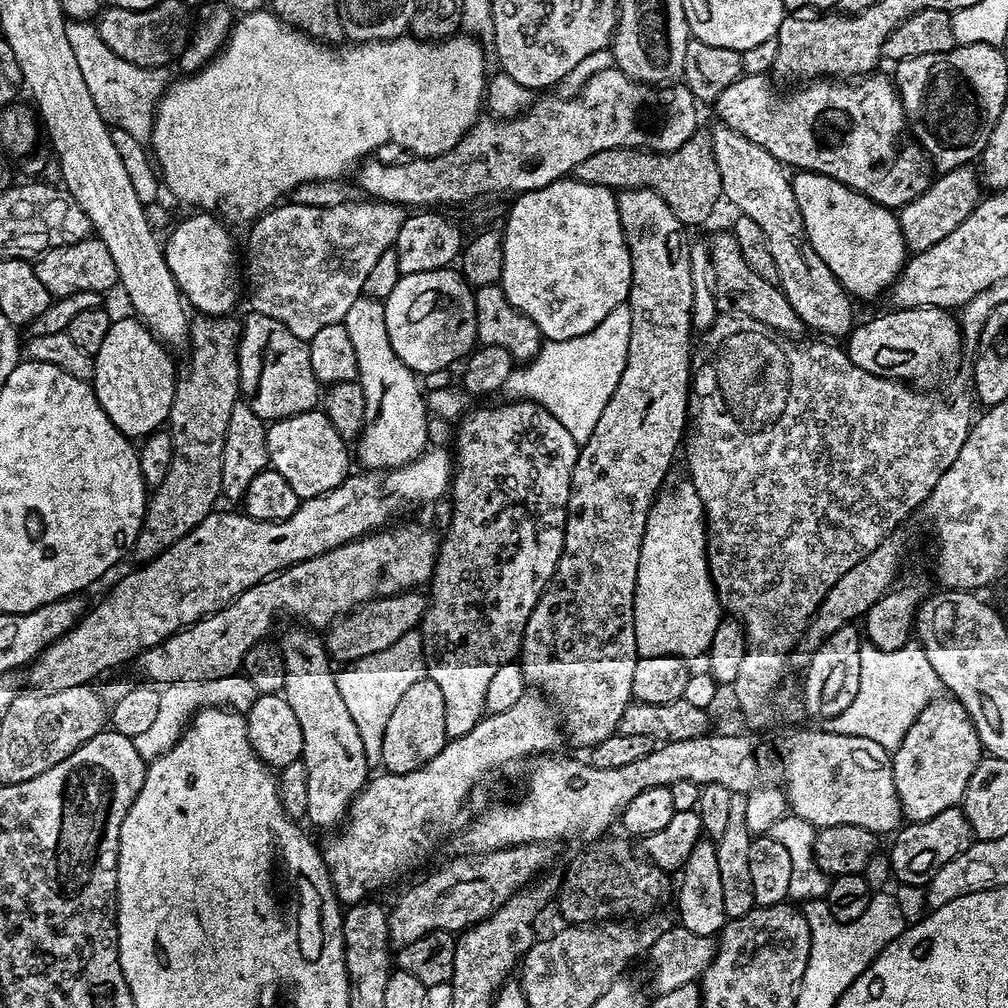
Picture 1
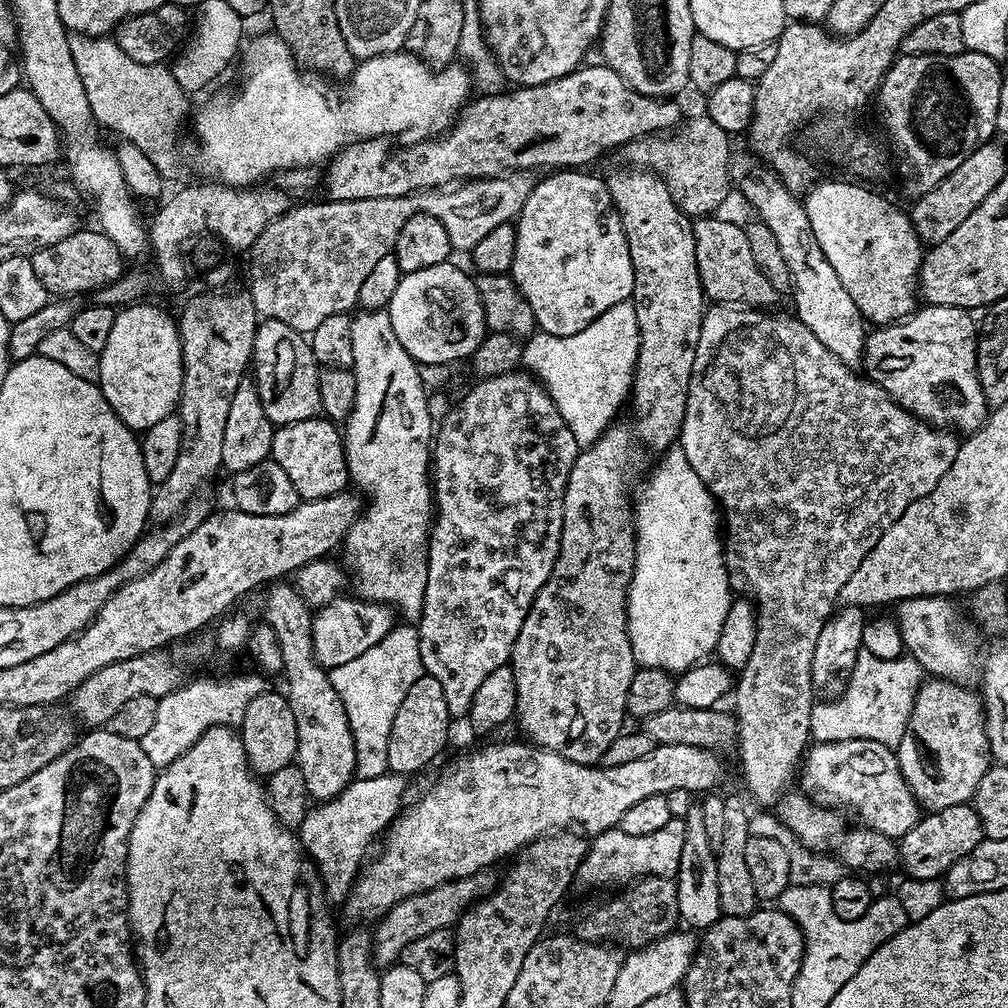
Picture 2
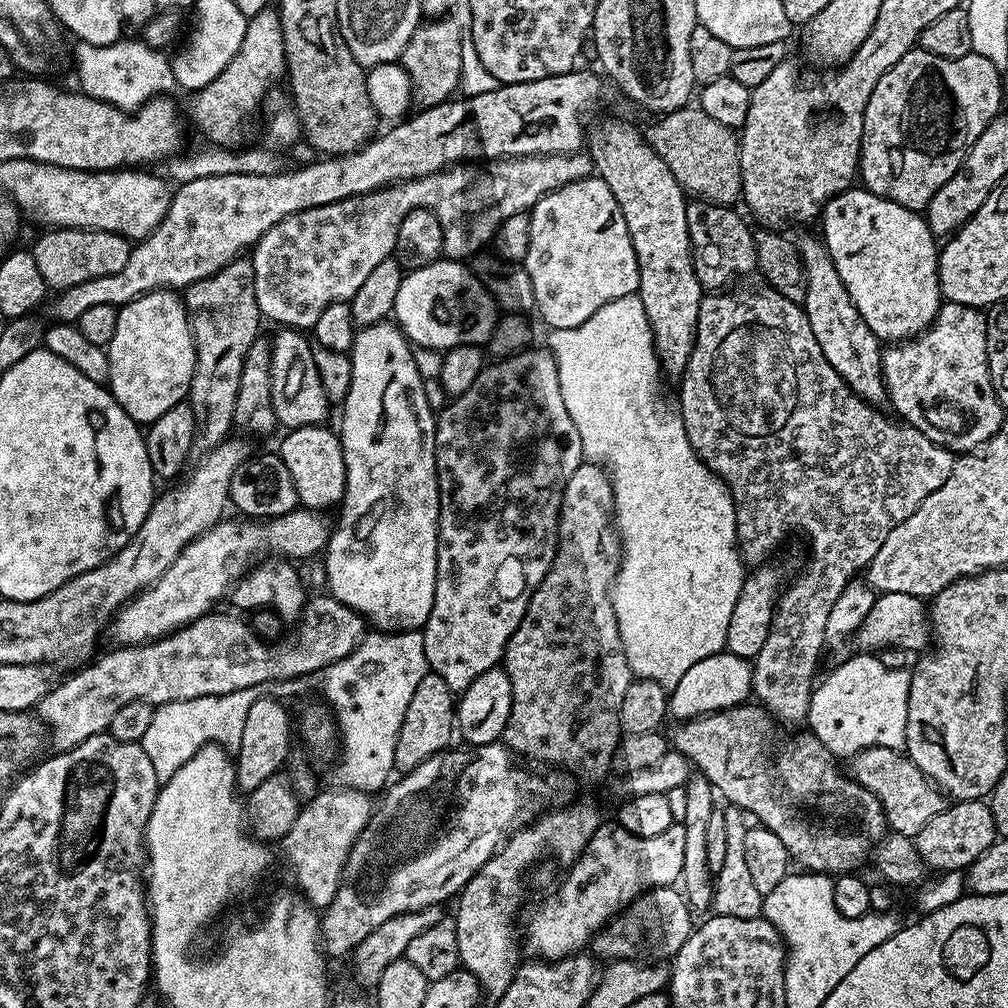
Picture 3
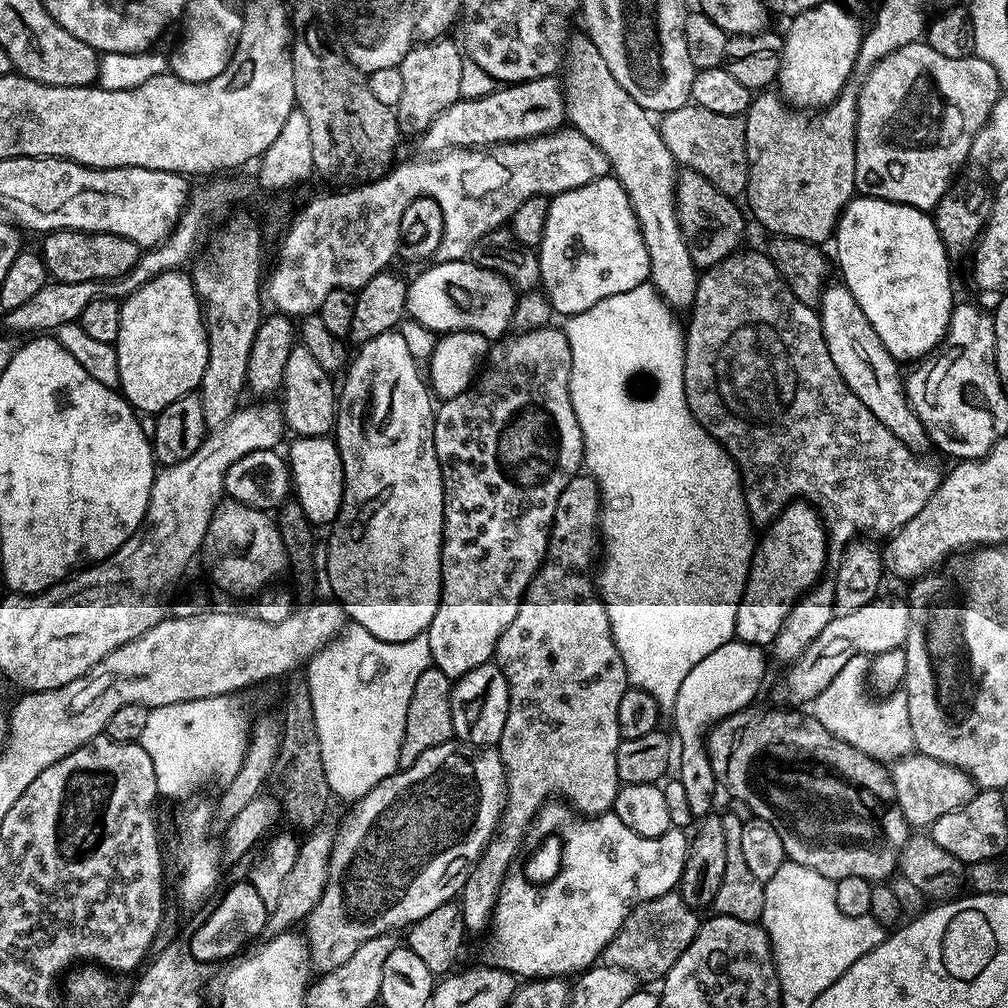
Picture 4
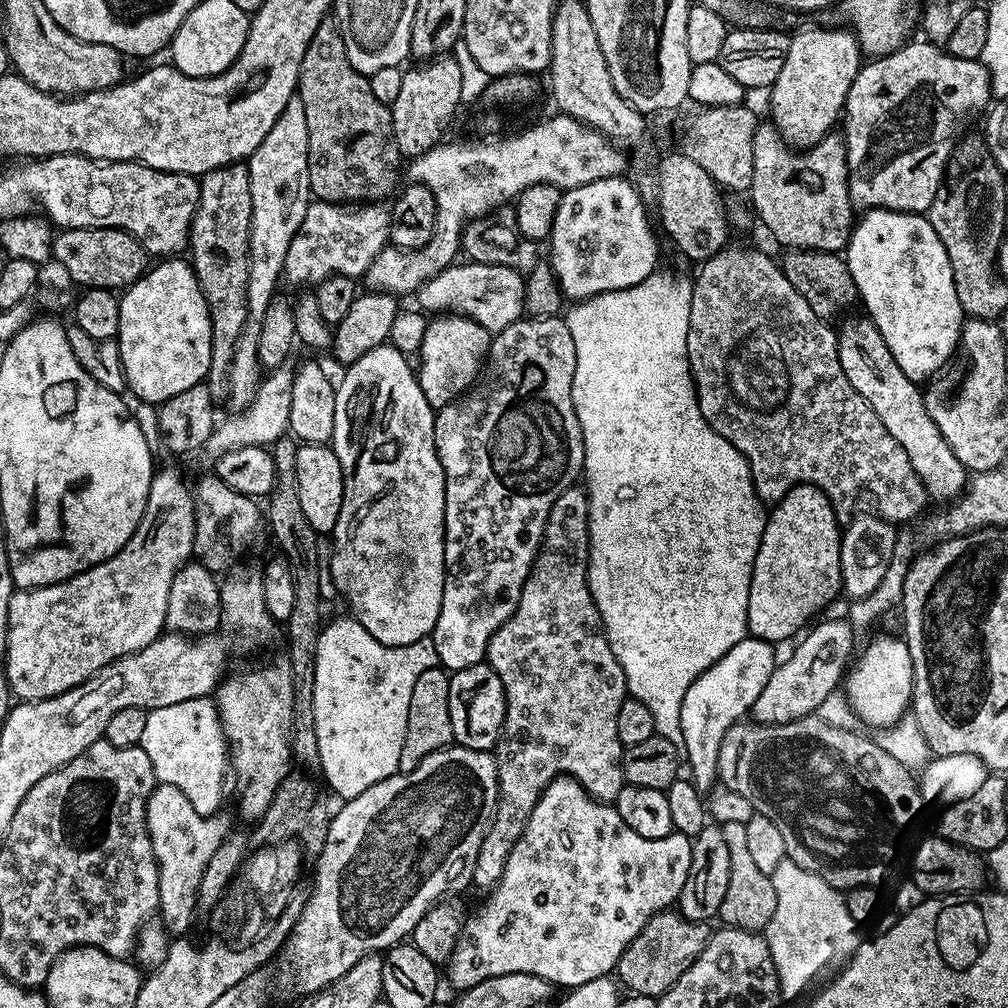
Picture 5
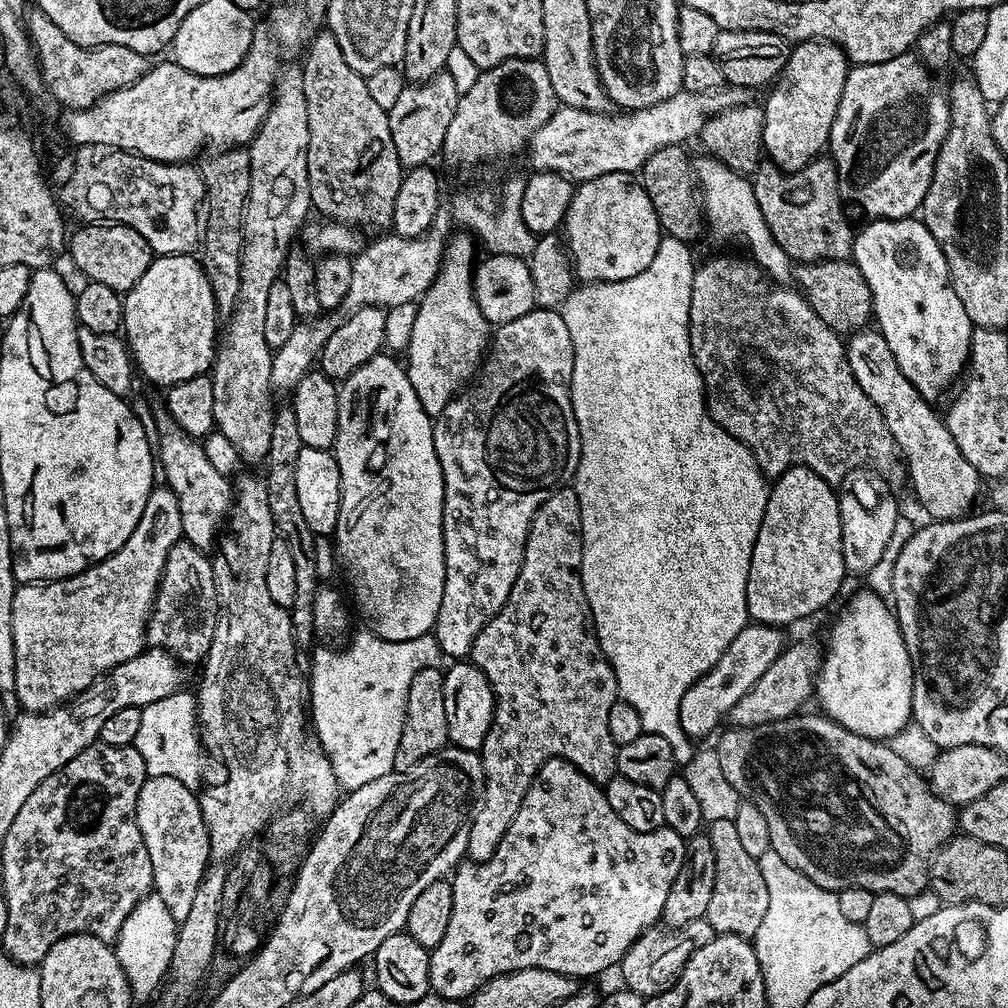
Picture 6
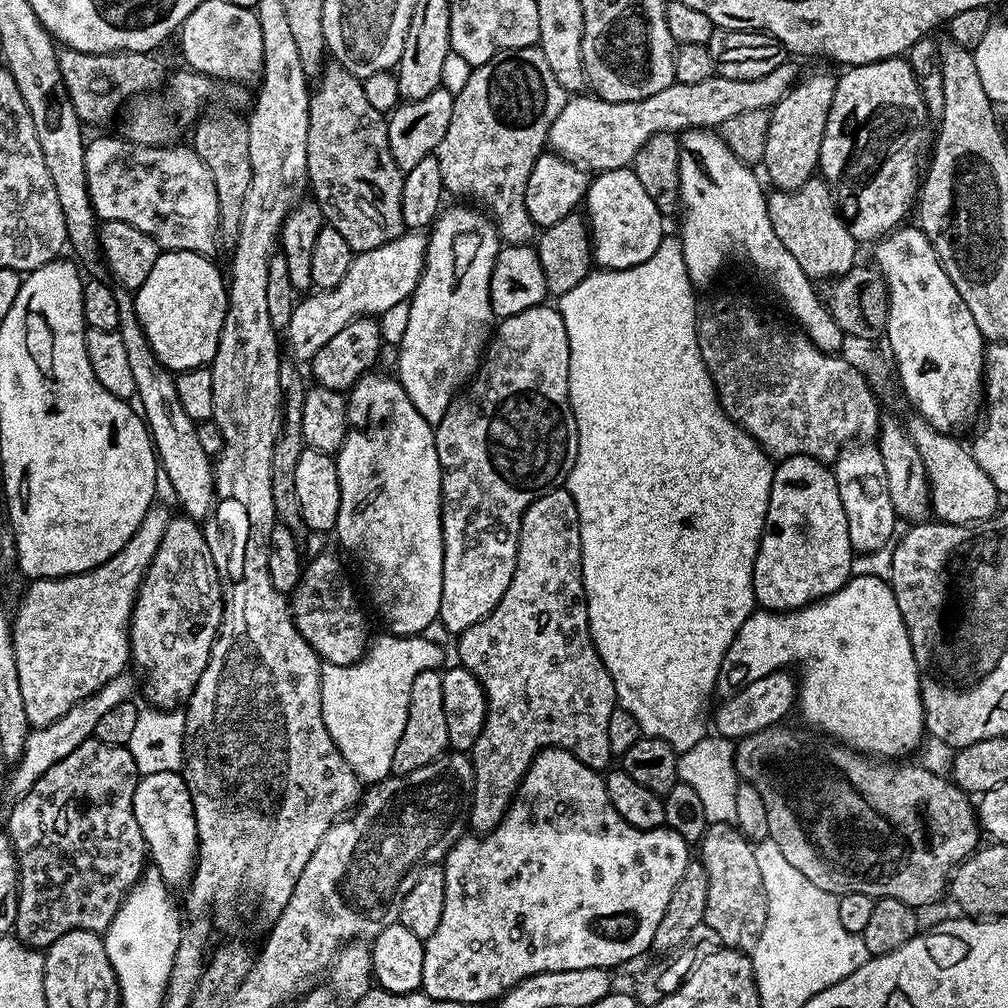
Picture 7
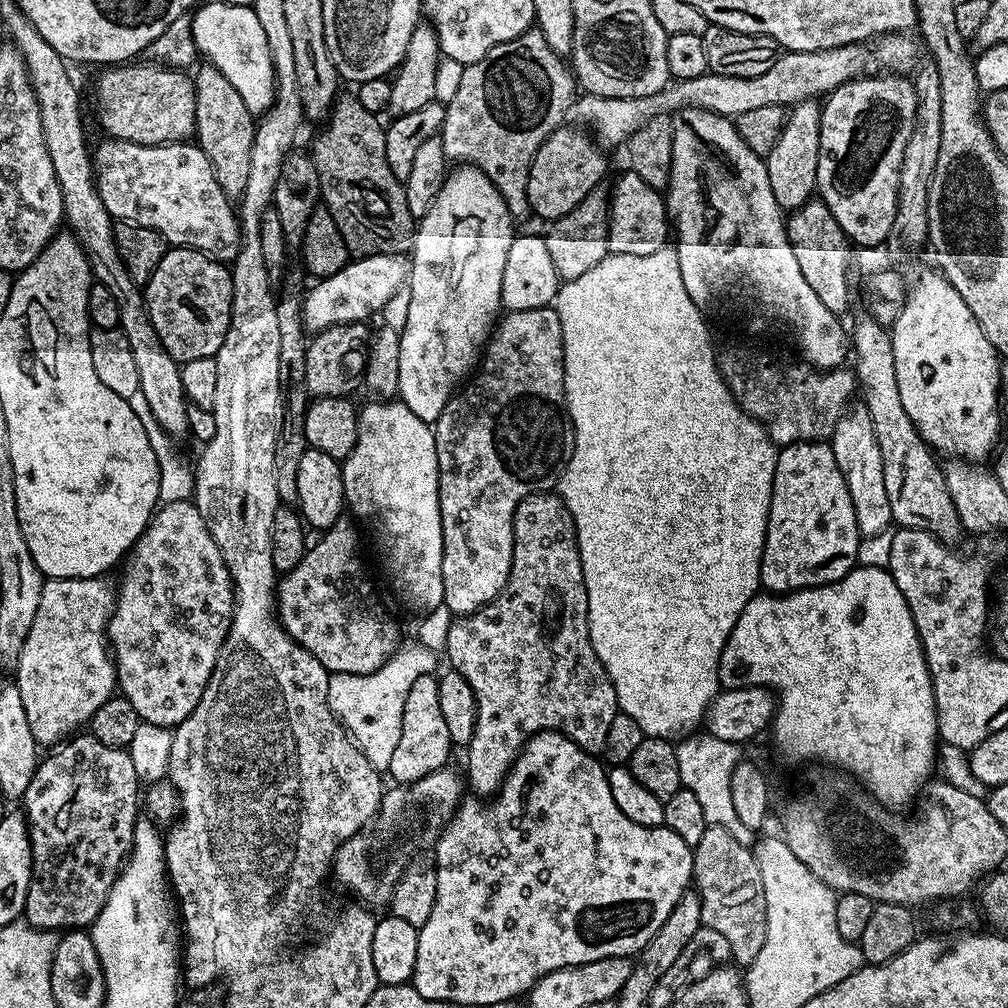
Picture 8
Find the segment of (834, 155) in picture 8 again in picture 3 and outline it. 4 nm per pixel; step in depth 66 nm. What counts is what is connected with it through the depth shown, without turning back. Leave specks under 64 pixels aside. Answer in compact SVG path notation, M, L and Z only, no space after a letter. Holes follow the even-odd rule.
M920 47L902 57L874 86L862 122L858 180L868 191L913 210L927 209L930 198L962 166L978 134L1001 111L1001 69L969 52L962 58L938 58Z

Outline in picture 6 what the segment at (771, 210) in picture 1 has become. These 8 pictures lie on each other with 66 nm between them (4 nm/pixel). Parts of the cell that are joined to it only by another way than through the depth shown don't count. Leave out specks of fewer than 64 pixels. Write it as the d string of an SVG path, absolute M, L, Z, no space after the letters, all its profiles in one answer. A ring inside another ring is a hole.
M875 327L861 328L847 337L848 368L854 374L862 394L878 406L892 436L893 445L908 463L908 476L912 479L912 492L924 512L932 520L959 520L969 515L972 503L980 496L982 477L958 450L958 442L950 434L945 417L935 412L933 405L902 374L886 338Z

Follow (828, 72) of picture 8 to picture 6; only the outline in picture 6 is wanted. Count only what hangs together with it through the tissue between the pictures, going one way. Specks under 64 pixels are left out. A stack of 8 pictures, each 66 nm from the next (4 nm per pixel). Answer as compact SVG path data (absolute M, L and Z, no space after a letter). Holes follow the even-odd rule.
M725 86L716 89L715 92L686 92L681 90L662 102L654 102L652 106L634 108L625 111L620 116L612 116L608 112L591 112L590 110L578 110L566 106L557 107L555 114L551 116L531 138L527 147L526 157L535 171L557 172L560 176L566 176L573 182L593 180L602 174L614 174L615 172L639 173L643 168L646 158L654 154L654 150L662 150L666 146L675 144L683 145L684 140L699 137L702 126L710 118L722 114L728 108L737 108L739 104L747 104L750 100L750 92L747 88Z

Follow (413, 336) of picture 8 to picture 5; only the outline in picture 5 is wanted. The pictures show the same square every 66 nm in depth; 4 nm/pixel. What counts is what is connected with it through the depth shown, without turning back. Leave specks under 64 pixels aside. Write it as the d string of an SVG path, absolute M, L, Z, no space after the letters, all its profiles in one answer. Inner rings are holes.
M440 314L429 319L418 353L418 379L433 410L444 408L476 383L485 367L492 337L493 333L478 326L478 322L459 314Z

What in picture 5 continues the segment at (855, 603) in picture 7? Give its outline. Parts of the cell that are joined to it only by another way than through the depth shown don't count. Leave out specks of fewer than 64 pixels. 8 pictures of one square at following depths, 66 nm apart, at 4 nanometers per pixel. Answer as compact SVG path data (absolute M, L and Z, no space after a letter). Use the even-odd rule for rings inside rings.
M745 635L743 640L730 646L726 654L718 658L700 676L690 682L680 706L682 728L682 756L686 768L692 771L690 780L703 786L714 778L716 753L721 737L736 721L743 721L751 704L758 698L774 667L773 645L756 636ZM880 636L863 645L864 653L851 661L842 680L842 691L852 713L861 725L874 724L877 728L891 726L909 711L912 703L912 663L910 650L903 639Z

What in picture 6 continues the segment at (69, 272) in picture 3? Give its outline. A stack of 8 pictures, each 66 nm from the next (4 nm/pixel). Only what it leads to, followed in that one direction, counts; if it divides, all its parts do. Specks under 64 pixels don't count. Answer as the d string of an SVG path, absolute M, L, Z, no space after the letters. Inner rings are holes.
M88 222L66 240L66 256L72 259L72 264L84 275L84 278L94 282L103 282L110 290L118 293L129 292L146 274L152 265L154 253L152 247L134 230L125 224L111 222Z

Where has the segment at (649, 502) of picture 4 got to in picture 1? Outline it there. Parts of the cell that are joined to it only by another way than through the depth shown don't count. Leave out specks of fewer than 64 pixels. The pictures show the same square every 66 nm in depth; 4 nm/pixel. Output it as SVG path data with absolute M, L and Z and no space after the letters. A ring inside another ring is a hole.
M622 303L610 310L610 314L606 314L606 318L602 318L602 322L594 326L594 330L578 338L541 343L540 353L533 360L513 369L506 385L506 392L509 392L509 397L533 400L534 403L540 404L547 412L554 414L554 418L558 418L558 422L562 422L566 430L570 430L570 438L574 438L576 445L585 444L590 434L594 434L594 426L598 426L598 418L602 418L602 410L606 410L606 402L610 402L610 394L614 394L618 378L622 378L629 346L630 310L627 303ZM683 478L676 485L665 487L660 495L652 503L652 509L646 522L646 530L642 538L640 547L640 557L638 558L638 582L636 583L636 601L634 602L634 630L636 631L636 650L640 656L682 656L693 658L692 656L703 657L707 653L710 642L714 638L714 630L718 630L722 619L722 609L720 599L716 597L716 588L712 584L712 576L708 572L708 530L706 527L706 517L702 498L694 490L691 479Z

